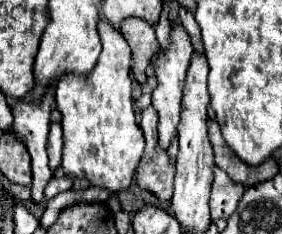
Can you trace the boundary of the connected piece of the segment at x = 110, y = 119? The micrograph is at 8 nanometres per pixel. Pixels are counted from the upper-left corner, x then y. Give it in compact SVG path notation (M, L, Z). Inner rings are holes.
M99 18L97 30L103 50L91 76L63 76L55 88L55 106L61 112L63 128L61 166L71 178L87 178L93 186L119 192L133 182L135 168L145 148L145 138L133 112L129 44L107 18Z

